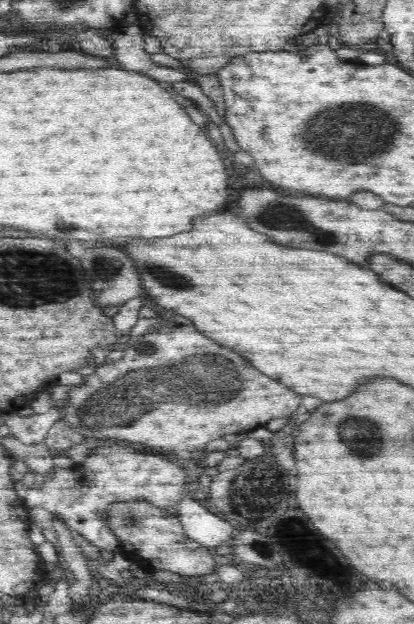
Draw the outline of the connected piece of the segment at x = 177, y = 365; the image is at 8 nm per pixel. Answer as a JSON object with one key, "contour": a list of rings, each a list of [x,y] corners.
{"contour":[[[169,324],[131,339],[122,359],[96,368],[96,372],[88,376],[88,382],[70,386],[68,404],[58,421],[66,421],[84,438],[118,438],[180,458],[196,458],[210,440],[254,430],[272,418],[292,416],[301,398],[301,394],[262,374],[246,362],[246,358],[238,356],[238,352],[220,346],[194,325]]]}

